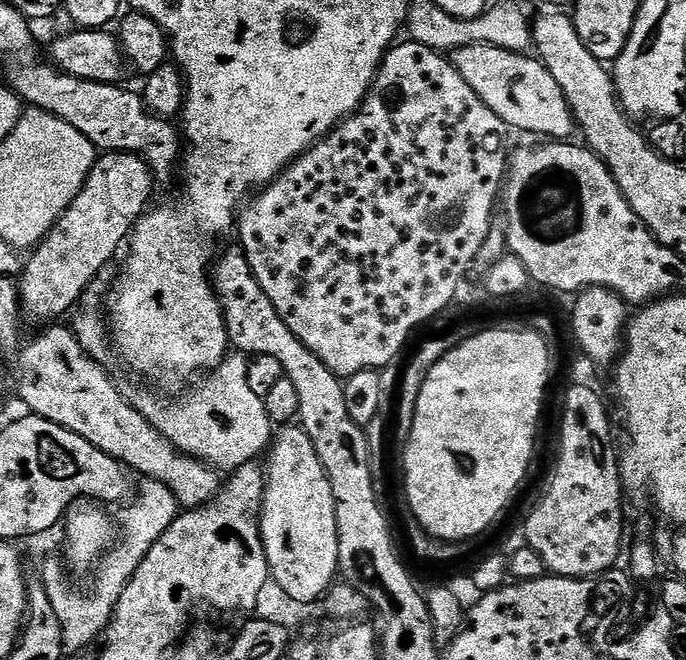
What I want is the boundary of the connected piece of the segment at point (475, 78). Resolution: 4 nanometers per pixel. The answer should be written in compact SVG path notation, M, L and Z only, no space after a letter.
M486 44L466 45L450 52L452 65L466 78L466 86L502 118L509 129L533 132L536 138L564 142L574 132L572 111L562 94L562 86L554 82L550 70L535 55L511 52Z

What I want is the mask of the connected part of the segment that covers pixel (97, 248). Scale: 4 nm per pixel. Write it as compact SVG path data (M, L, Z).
M106 152L97 159L74 202L31 249L32 257L23 261L18 283L20 311L27 319L29 316L32 320L56 322L59 316L77 307L80 295L115 258L116 251L125 247L133 228L145 215L144 207L152 196L152 180L154 173L143 156Z

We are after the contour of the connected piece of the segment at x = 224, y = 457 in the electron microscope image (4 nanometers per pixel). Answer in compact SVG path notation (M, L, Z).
M229 354L224 361L211 369L203 377L204 385L193 390L189 396L184 396L181 400L163 400L160 396L155 396L152 392L144 392L140 397L135 397L134 403L138 411L161 432L170 443L180 452L188 456L193 456L196 460L211 466L213 469L228 468L235 470L241 468L243 464L253 463L257 459L256 455L263 453L266 442L271 441L274 435L274 425L271 418L266 414L264 398L254 394L250 390L250 382L246 379L248 360L240 354Z

